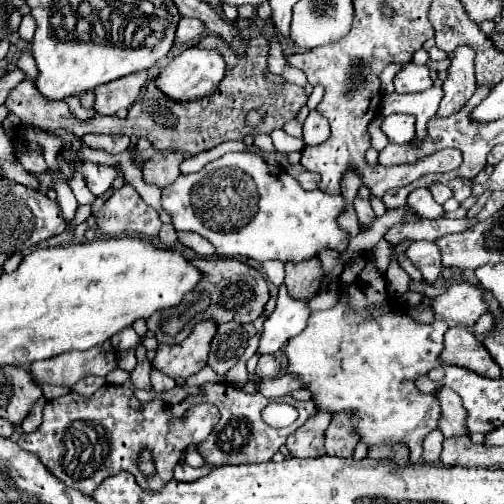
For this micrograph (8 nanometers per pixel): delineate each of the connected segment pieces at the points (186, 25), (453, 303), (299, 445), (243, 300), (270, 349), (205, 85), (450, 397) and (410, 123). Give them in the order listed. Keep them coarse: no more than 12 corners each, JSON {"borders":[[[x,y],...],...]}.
{"borders":[[[184,17],[176,31],[176,43],[204,37],[204,23]],[[468,281],[434,297],[450,325],[472,327],[490,311],[484,291]],[[316,413],[286,441],[292,457],[324,455],[328,413]],[[198,257],[210,305],[174,337],[164,317],[146,325],[158,343],[178,343],[202,319],[246,325],[270,299],[260,271],[234,257]],[[278,287],[258,355],[274,355],[308,321],[310,309]],[[194,45],[170,61],[156,85],[176,101],[212,95],[226,61]],[[448,387],[436,395],[444,417],[440,431],[466,437],[466,409],[458,393]],[[386,115],[382,131],[390,143],[414,139],[412,115]]]}

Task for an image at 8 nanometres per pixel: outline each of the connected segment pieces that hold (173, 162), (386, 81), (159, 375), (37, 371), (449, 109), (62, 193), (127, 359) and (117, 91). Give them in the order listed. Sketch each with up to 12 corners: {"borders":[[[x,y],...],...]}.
{"borders":[[[154,153],[142,169],[144,181],[160,189],[180,175],[184,155]],[[398,63],[390,65],[382,71],[380,83],[384,93],[394,91],[392,79],[398,73]],[[152,369],[154,391],[166,391],[176,385],[174,377]],[[100,345],[34,361],[40,383],[72,387],[116,369],[116,353]],[[456,49],[436,117],[450,117],[476,91],[472,49]],[[58,175],[56,193],[66,221],[74,217],[78,201]],[[124,351],[118,357],[118,367],[132,371],[136,367],[136,357],[132,351]],[[148,73],[96,87],[94,111],[114,115],[138,99]]]}

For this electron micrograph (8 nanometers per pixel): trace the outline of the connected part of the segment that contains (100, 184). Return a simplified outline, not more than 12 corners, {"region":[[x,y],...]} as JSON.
{"region":[[76,161],[84,173],[88,189],[102,195],[118,173],[108,165]]}

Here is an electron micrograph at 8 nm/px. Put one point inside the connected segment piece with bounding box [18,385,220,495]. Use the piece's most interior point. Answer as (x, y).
(82, 440)

